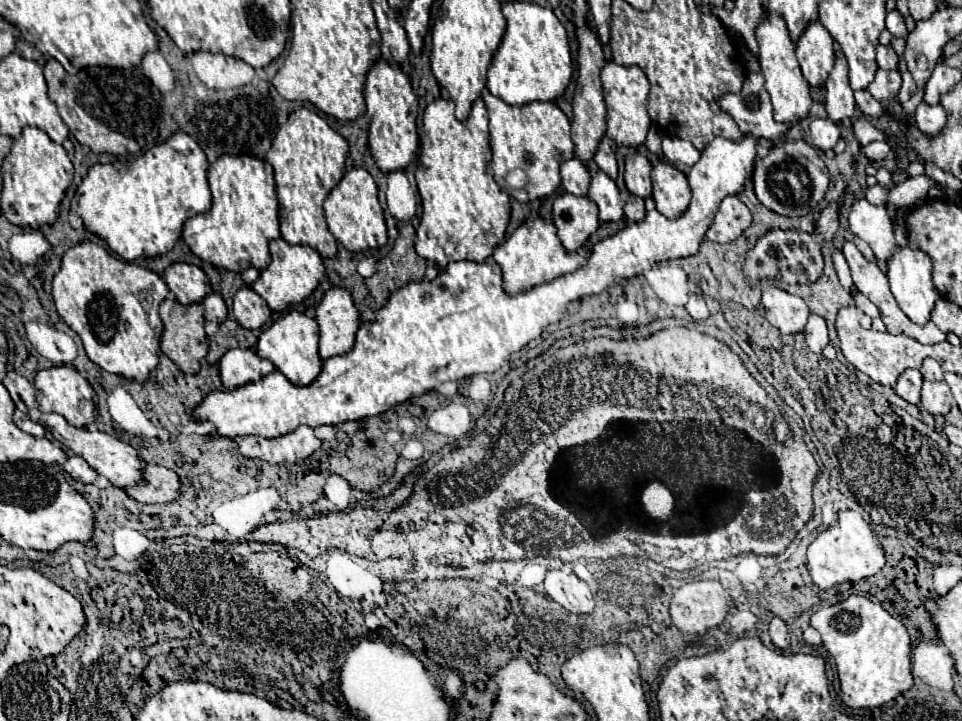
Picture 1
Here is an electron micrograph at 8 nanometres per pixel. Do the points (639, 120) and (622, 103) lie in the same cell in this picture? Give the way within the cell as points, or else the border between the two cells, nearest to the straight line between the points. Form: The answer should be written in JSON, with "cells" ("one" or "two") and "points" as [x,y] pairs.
{"cells":"one","points":[[631,110]]}

